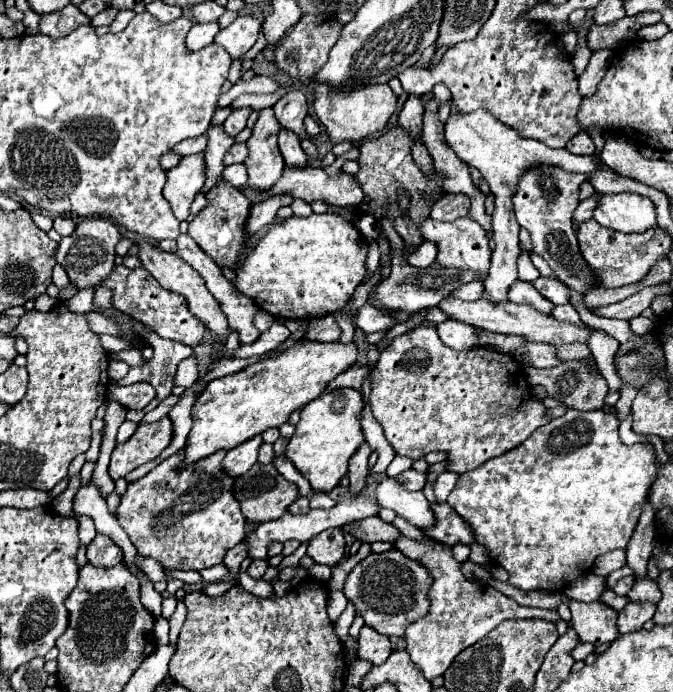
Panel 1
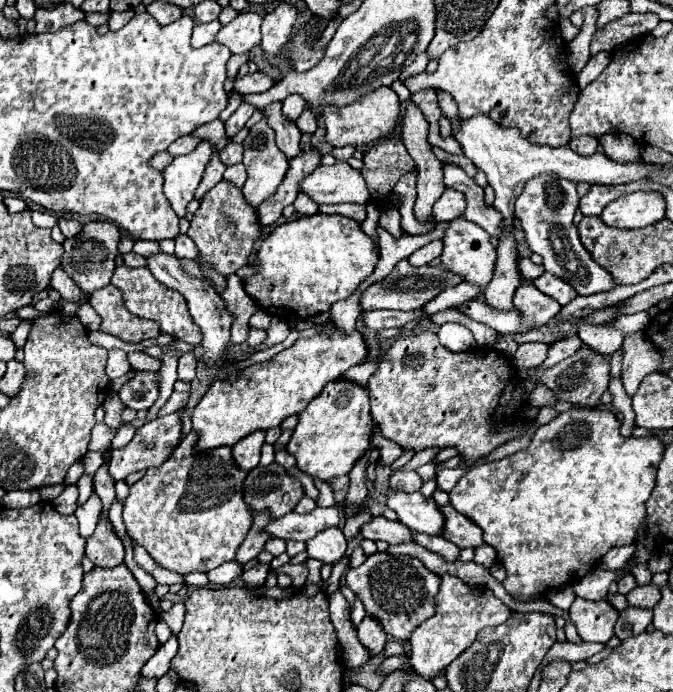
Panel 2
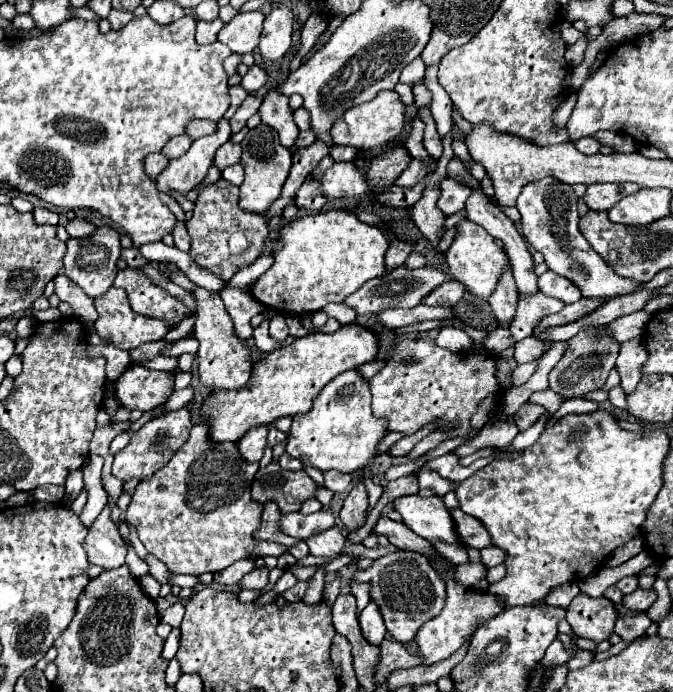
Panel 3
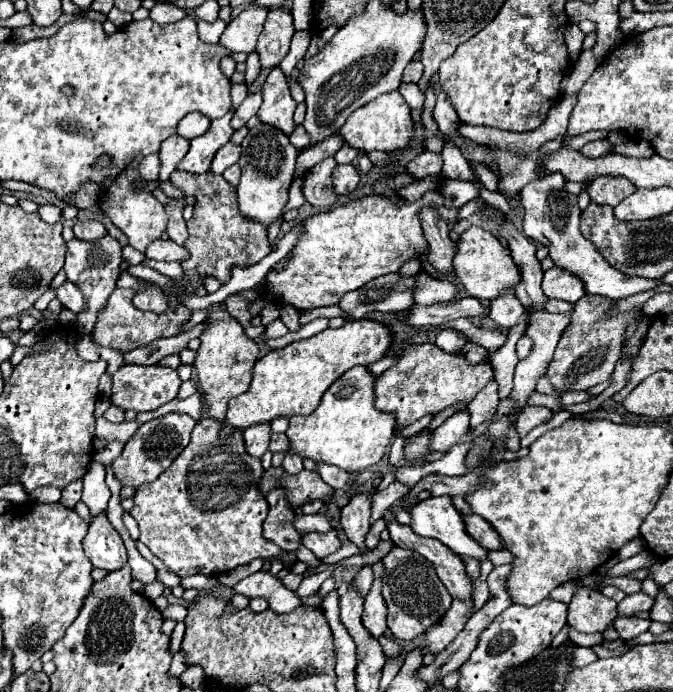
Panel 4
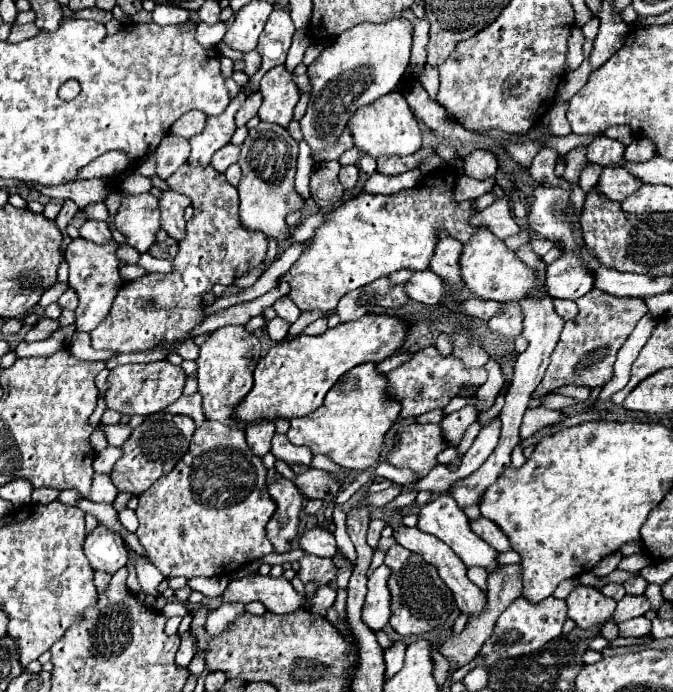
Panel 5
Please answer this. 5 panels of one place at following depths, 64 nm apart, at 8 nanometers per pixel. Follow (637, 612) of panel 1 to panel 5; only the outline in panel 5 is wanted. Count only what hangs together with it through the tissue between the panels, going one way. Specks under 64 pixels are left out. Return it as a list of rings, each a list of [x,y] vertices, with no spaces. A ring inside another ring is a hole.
[[[632,618],[632,620],[624,620],[618,624],[620,636],[624,638],[640,638],[650,634],[650,620],[648,618]]]

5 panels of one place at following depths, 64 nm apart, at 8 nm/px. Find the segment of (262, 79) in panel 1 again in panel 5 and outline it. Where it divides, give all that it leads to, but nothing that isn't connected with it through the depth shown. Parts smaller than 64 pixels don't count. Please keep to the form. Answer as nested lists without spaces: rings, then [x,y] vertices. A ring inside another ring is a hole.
[[[252,50],[252,52],[244,54],[244,62],[246,62],[246,70],[244,72],[248,76],[254,76],[258,72],[258,68],[260,68],[260,54],[256,50]]]

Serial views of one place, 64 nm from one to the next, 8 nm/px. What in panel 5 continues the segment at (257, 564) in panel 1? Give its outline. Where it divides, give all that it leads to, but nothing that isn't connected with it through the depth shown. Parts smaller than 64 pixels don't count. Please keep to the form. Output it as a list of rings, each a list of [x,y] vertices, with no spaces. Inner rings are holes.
[[[252,574],[230,582],[224,592],[224,602],[248,604],[252,600],[260,600],[266,606],[266,610],[274,614],[290,614],[306,602],[306,598],[300,592],[296,592],[292,584],[282,576],[272,578]]]

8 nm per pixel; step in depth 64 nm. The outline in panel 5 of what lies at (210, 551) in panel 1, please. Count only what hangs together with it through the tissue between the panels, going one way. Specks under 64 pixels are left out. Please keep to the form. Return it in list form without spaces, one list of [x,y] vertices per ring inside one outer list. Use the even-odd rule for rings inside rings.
[[[204,422],[196,428],[192,436],[192,444],[188,452],[168,472],[160,476],[152,488],[144,490],[138,496],[136,516],[140,520],[136,536],[140,544],[146,548],[146,558],[166,576],[232,576],[244,564],[250,564],[274,548],[266,538],[266,524],[276,510],[274,500],[268,496],[266,490],[266,468],[258,456],[252,456],[244,430],[242,428],[228,428],[216,422]]]

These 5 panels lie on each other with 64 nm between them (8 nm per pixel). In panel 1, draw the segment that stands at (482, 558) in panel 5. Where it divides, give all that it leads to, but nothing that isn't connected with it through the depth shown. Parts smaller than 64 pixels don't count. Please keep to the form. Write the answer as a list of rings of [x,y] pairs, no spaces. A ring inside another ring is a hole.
[[[384,478],[376,488],[376,500],[384,508],[392,508],[410,524],[426,528],[434,524],[434,514],[422,492],[408,492],[394,478]]]

